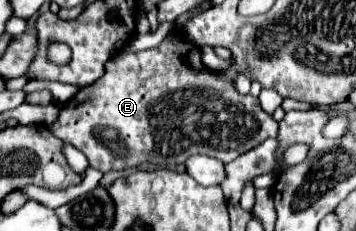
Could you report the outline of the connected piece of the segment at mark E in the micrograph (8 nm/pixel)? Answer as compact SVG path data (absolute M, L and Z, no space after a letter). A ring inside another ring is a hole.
M175 25L177 35L167 37L159 47L135 51L135 53L119 53L115 59L107 61L105 75L95 83L79 89L67 103L61 105L59 117L49 131L57 135L63 143L71 143L77 147L95 169L111 171L111 169L133 169L141 163L155 165L177 165L185 163L191 155L209 155L217 157L223 163L237 159L247 153L251 147L263 143L263 139L277 137L277 121L261 113L259 99L251 95L239 95L235 85L225 83L217 75L213 75L203 63L199 49L183 39L183 33Z

